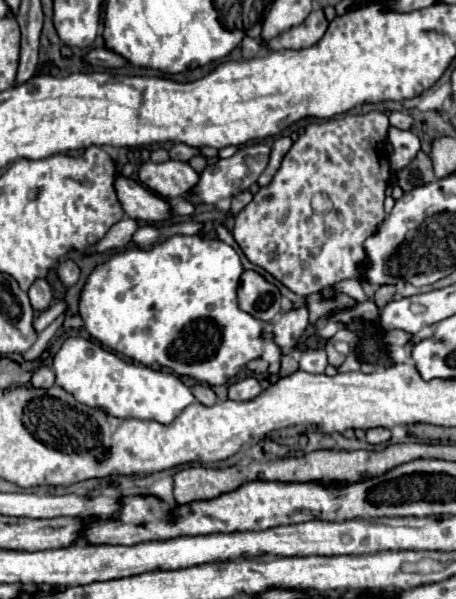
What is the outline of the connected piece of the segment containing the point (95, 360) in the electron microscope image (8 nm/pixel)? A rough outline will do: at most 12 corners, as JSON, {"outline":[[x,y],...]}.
{"outline":[[68,337],[56,383],[112,417],[170,423],[194,401],[174,373]]}

